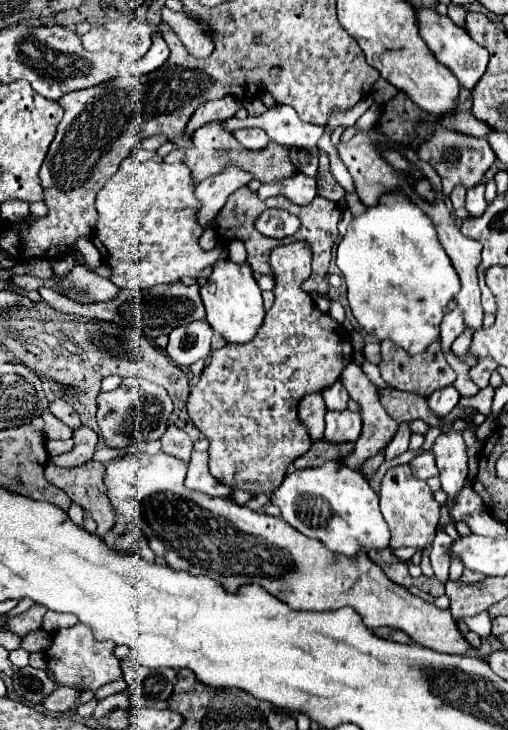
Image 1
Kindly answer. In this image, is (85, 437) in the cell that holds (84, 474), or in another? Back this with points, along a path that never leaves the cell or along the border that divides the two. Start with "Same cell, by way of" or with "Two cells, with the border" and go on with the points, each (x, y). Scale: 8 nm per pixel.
Two cells, with the border (50, 462), (53, 462), (54, 464), (59, 464), (61, 467), (69, 468), (76, 467), (88, 463), (89, 461), (92, 461)

